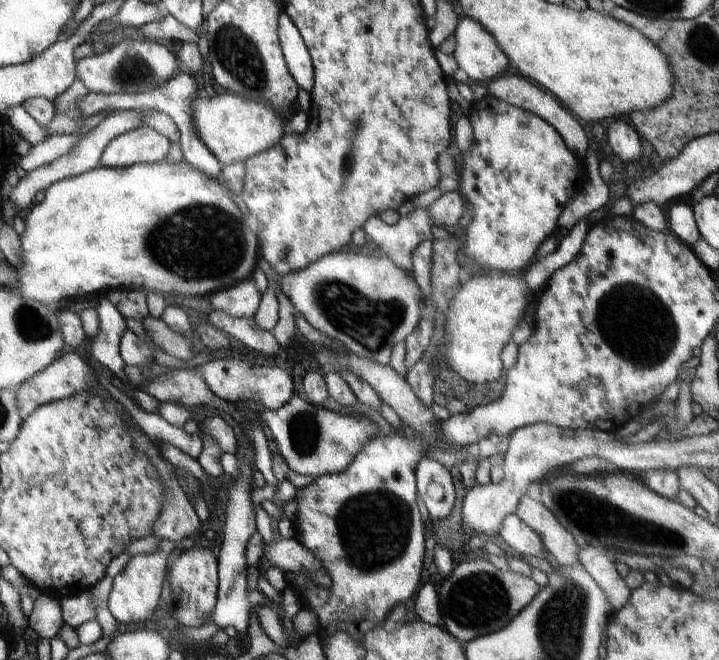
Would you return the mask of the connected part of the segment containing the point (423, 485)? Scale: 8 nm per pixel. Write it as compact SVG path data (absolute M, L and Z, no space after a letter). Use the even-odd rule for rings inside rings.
M422 458L414 471L423 510L432 520L446 520L455 500L454 484L448 468L438 461Z

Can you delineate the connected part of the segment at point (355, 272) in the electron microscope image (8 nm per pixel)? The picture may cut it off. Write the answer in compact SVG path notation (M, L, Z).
M335 252L319 258L302 270L281 278L281 290L288 296L298 312L310 326L313 326L333 343L339 344L350 353L369 358L383 365L390 364L390 352L397 342L402 342L418 326L421 296L412 273L399 269L388 257L363 255L362 253Z

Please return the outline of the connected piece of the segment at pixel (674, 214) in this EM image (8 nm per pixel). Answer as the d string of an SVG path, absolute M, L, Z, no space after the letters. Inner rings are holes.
M674 201L667 206L665 211L668 226L670 226L673 235L692 248L701 239L692 207Z

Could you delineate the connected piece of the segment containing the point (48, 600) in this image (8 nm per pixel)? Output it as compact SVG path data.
M41 594L34 599L33 609L27 613L27 622L40 638L53 639L58 636L64 625L60 602L49 595Z

